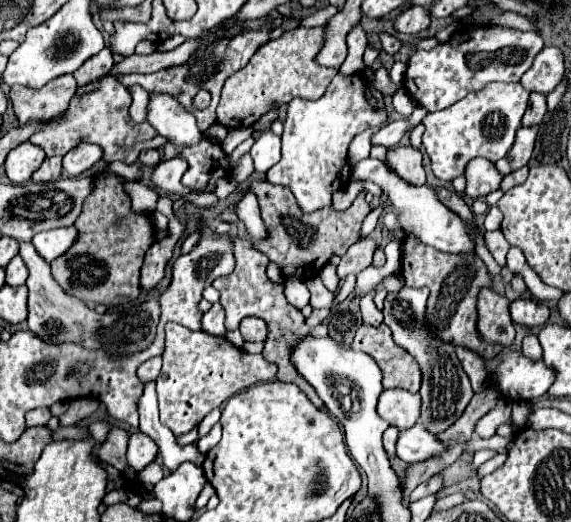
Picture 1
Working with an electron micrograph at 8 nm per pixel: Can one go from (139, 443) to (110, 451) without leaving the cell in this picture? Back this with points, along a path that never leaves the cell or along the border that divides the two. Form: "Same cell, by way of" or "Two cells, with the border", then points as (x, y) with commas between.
Two cells, with the border (129, 466), (127, 462), (127, 448), (130, 435)

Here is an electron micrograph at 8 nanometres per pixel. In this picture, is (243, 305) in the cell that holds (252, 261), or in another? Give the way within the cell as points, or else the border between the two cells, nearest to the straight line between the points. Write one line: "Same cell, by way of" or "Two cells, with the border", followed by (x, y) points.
Same cell, by way of (243, 283)

